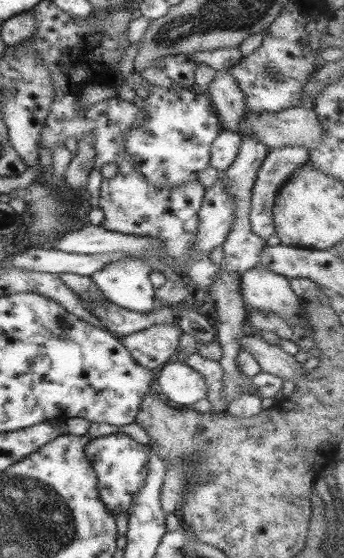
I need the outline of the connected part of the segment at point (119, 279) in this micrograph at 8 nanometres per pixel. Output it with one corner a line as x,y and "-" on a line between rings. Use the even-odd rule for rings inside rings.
120,259
91,272
92,282
108,302
139,313
150,312
157,303
148,279
149,264
138,259

